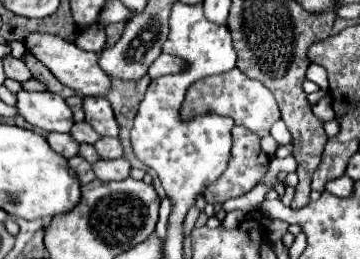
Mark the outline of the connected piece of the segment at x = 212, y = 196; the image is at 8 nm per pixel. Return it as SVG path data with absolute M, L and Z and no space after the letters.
M235 125L231 129L231 137L233 137L233 147L231 147L231 159L229 159L229 165L227 169L223 171L223 175L213 181L205 191L205 199L207 203L221 203L225 199L231 199L231 197L239 197L239 195L245 195L249 193L261 179L263 175L267 173L269 169L269 155L263 153L261 145L259 145L259 137L255 137L255 133L251 133L247 127L243 125Z

